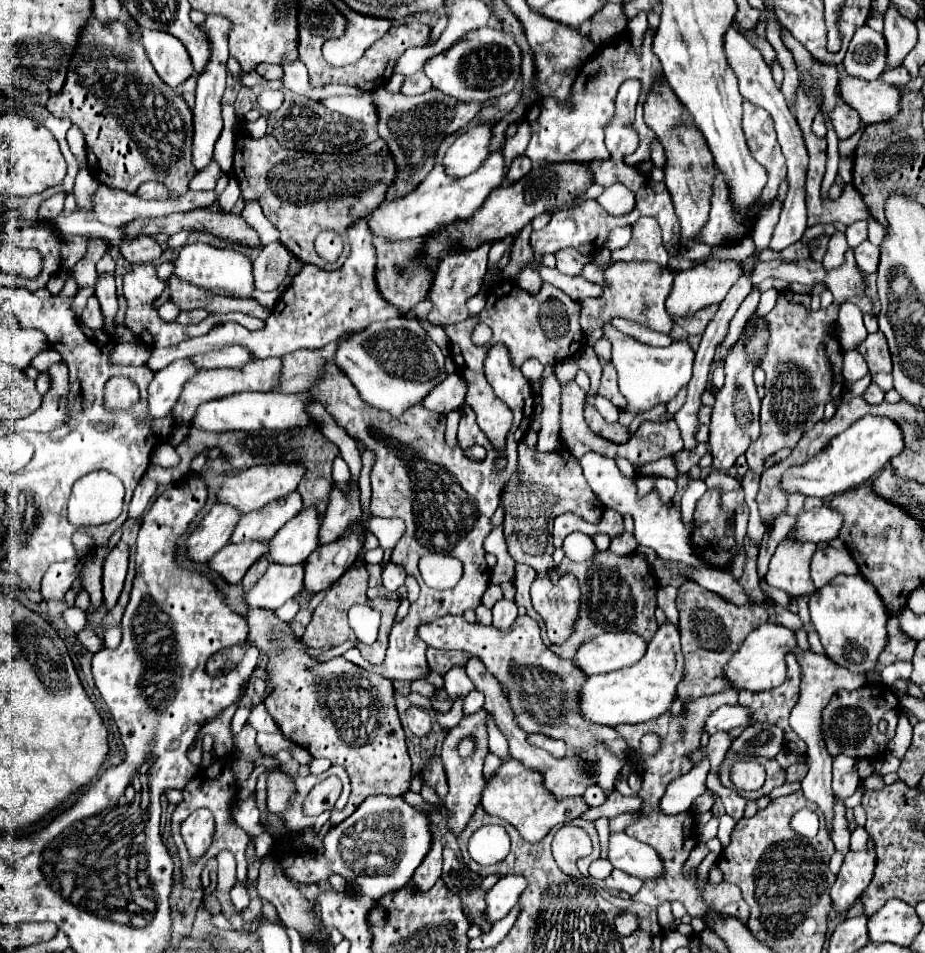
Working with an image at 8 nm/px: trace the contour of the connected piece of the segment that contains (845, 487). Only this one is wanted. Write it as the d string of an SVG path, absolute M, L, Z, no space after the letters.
M865 415L855 421L849 429L839 433L829 441L825 449L813 455L803 465L789 467L781 477L781 489L785 493L801 493L805 497L819 497L825 499L829 495L839 495L841 491L849 491L859 487L861 483L869 481L875 473L885 469L891 457L903 451L903 437L901 429L887 417Z

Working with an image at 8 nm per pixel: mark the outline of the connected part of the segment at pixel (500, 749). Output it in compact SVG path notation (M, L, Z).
M487 715L487 729L489 729L489 751L495 753L497 757L501 759L511 759L511 753L509 753L509 745L507 745L507 739L505 735L497 729L497 725L493 723L491 715Z

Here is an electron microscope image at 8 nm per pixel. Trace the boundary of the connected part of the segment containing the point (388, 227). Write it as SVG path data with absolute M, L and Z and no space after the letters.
M499 151L489 155L475 173L463 179L453 179L445 175L443 165L435 165L433 171L419 183L419 187L409 191L409 195L403 195L401 199L387 199L375 211L371 211L367 215L369 229L373 231L373 235L383 237L387 241L403 241L429 235L441 225L471 217L483 205L489 193L501 185L503 179L505 179L505 163Z

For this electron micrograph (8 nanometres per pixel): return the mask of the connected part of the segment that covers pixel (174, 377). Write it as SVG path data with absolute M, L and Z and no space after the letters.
M187 359L173 361L169 367L155 373L153 381L149 383L147 417L149 419L165 417L175 405L175 399L181 393L181 387L185 385L185 381L191 379L195 373L197 373L197 367L189 365Z

